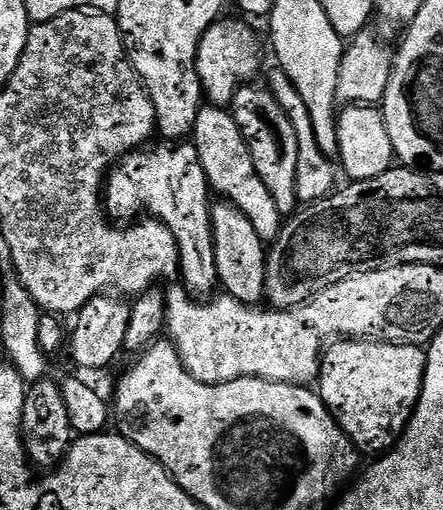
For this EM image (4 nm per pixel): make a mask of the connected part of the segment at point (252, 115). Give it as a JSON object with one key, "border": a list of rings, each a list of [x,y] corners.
{"border":[[[245,84],[235,92],[232,113],[236,120],[236,128],[240,128],[240,136],[244,136],[244,144],[248,144],[248,152],[252,155],[252,164],[256,167],[256,176],[264,180],[264,188],[272,195],[276,208],[280,208],[283,216],[289,216],[299,209],[296,192],[296,131],[292,129],[292,120],[276,104],[276,96],[265,85]]]}

